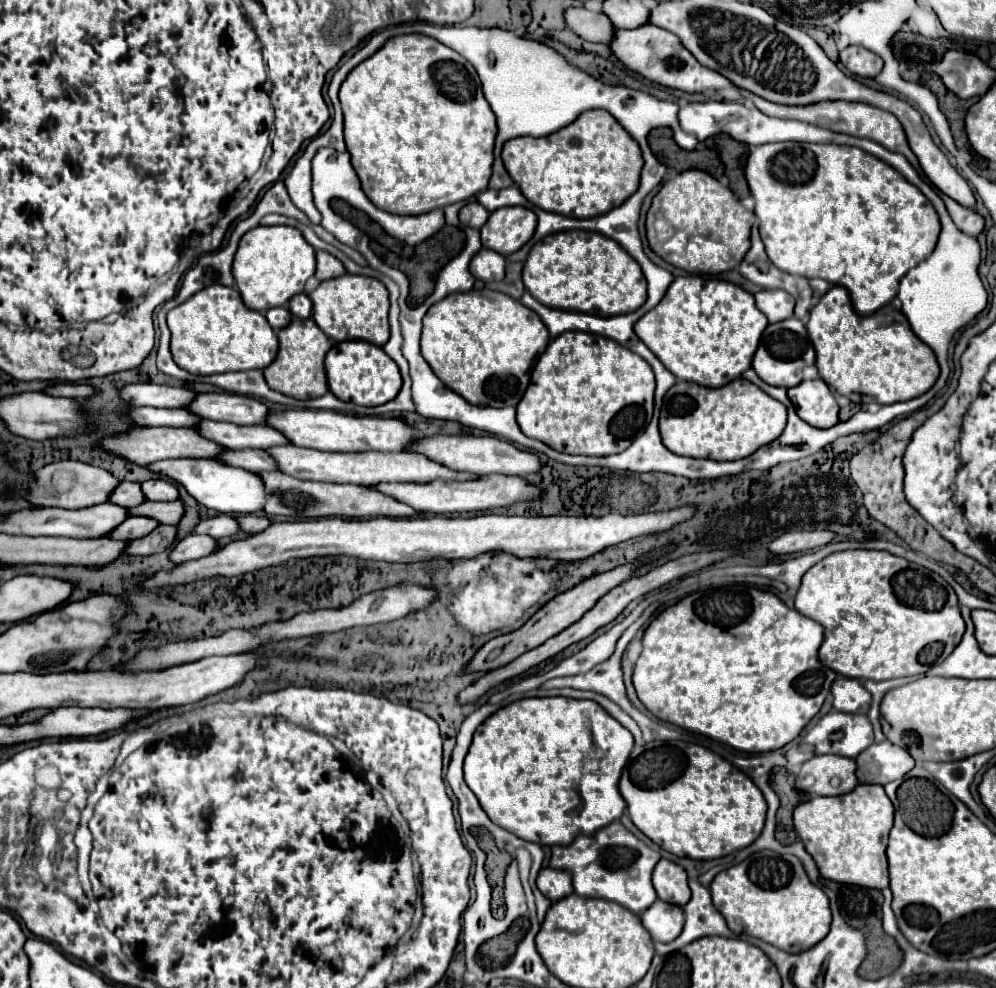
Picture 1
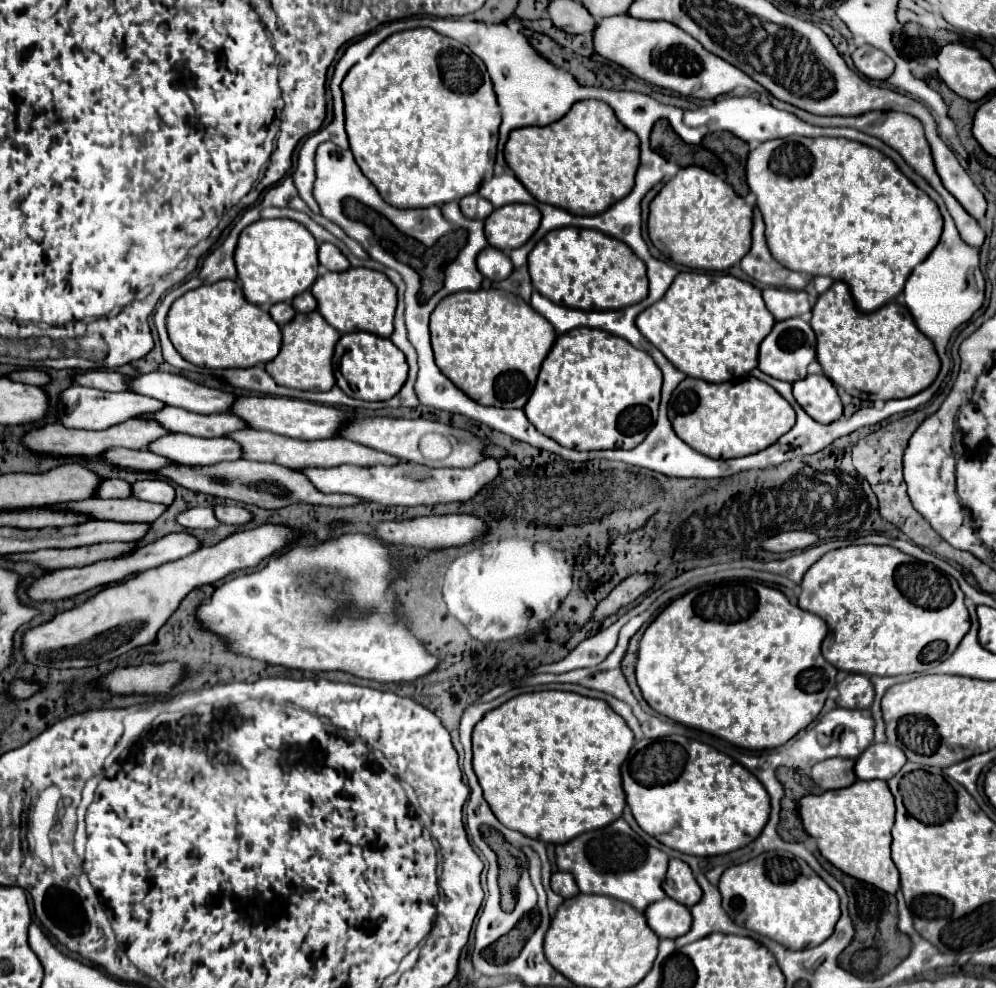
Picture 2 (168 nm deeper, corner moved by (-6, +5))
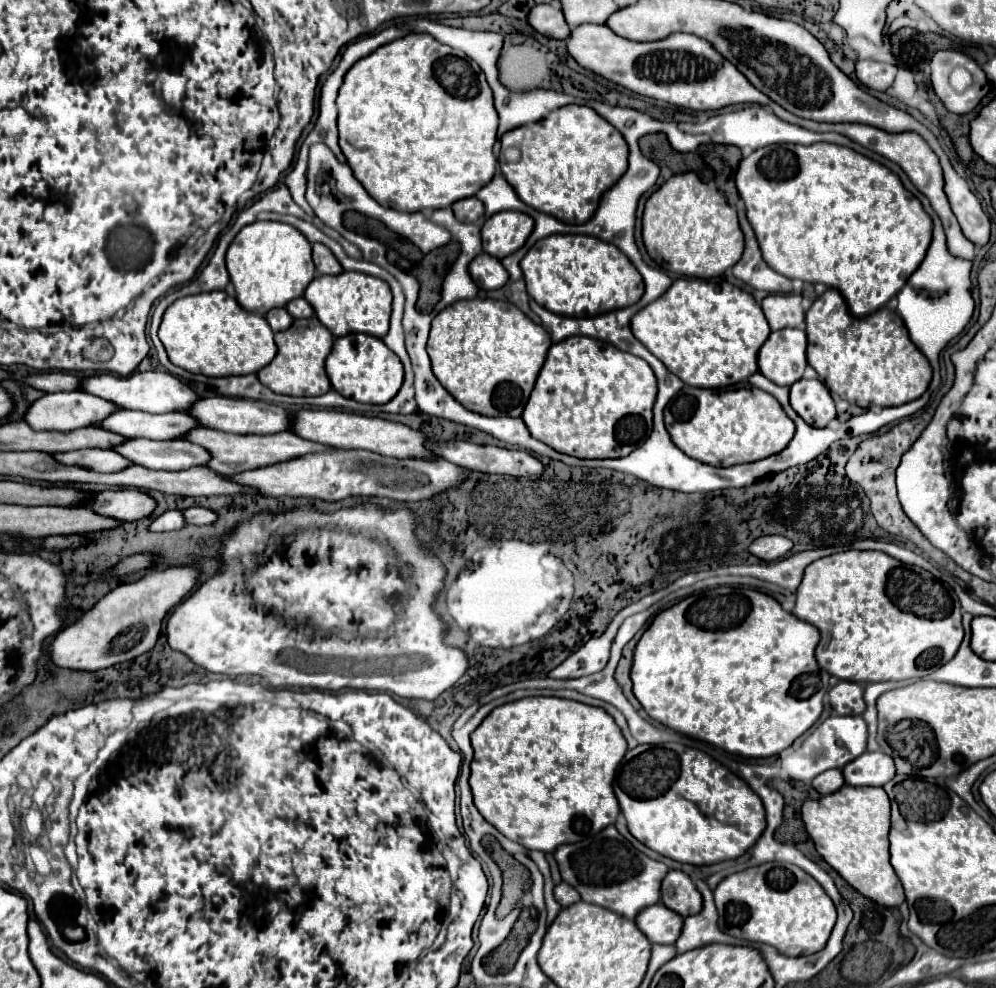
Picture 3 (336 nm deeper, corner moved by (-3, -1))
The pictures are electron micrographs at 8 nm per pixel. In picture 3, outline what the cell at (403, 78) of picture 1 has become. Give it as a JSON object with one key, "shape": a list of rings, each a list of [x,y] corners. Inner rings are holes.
{"shape":[[[407,34],[405,38],[393,40],[381,48],[377,48],[373,54],[365,56],[365,60],[353,64],[353,68],[345,74],[343,86],[339,90],[337,106],[339,106],[339,146],[351,166],[355,178],[383,206],[395,208],[399,212],[427,212],[437,210],[437,208],[447,208],[457,200],[475,196],[495,174],[497,158],[493,154],[493,144],[497,140],[497,110],[493,106],[493,94],[485,80],[485,74],[465,52],[445,46],[429,34]]]}

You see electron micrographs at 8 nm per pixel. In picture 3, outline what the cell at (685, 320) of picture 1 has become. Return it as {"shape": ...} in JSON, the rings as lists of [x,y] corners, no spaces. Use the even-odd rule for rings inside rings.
{"shape":[[[677,280],[671,288],[659,296],[649,306],[641,308],[631,318],[633,336],[649,348],[669,372],[679,376],[689,386],[699,388],[723,388],[747,380],[757,372],[757,352],[767,340],[771,328],[761,306],[751,294],[729,284],[729,282],[709,282],[709,280]]]}

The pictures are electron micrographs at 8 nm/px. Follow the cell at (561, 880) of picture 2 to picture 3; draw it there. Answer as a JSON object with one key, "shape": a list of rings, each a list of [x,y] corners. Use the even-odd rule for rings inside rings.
{"shape":[[[561,882],[561,884],[555,886],[555,896],[557,896],[557,902],[559,902],[563,908],[575,904],[577,900],[581,900],[579,894],[577,894],[577,892],[567,884],[567,882]]]}

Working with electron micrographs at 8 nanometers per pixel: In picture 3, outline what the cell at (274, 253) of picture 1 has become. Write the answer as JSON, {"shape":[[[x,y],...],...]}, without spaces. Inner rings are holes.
{"shape":[[[253,222],[245,226],[227,250],[227,270],[237,292],[237,302],[251,312],[265,314],[303,296],[315,278],[311,242],[293,226],[281,222]]]}

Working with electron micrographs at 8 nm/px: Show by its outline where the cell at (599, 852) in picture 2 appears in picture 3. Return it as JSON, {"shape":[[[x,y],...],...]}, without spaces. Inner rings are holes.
{"shape":[[[609,826],[597,836],[585,838],[581,842],[565,844],[557,848],[553,856],[559,866],[561,878],[579,892],[583,902],[609,908],[631,920],[637,918],[637,912],[641,912],[641,908],[659,902],[661,880],[669,870],[663,862],[651,860],[649,856],[633,848],[631,842],[625,842],[615,826]]]}

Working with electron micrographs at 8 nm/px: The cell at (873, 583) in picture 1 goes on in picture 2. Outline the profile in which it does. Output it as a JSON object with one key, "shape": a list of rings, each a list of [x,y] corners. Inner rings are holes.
{"shape":[[[892,546],[830,550],[804,574],[800,588],[798,606],[820,616],[832,629],[822,642],[822,656],[844,672],[866,676],[928,672],[952,656],[970,630],[958,582]]]}

